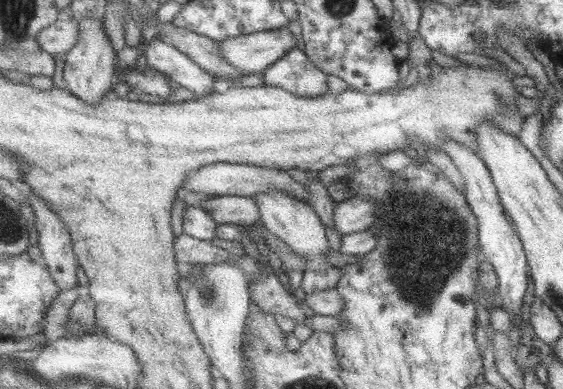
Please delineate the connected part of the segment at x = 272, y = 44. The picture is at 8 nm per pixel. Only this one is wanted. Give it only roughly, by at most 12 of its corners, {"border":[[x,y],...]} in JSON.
{"border":[[288,26],[219,41],[231,66],[264,73],[297,46]]}

